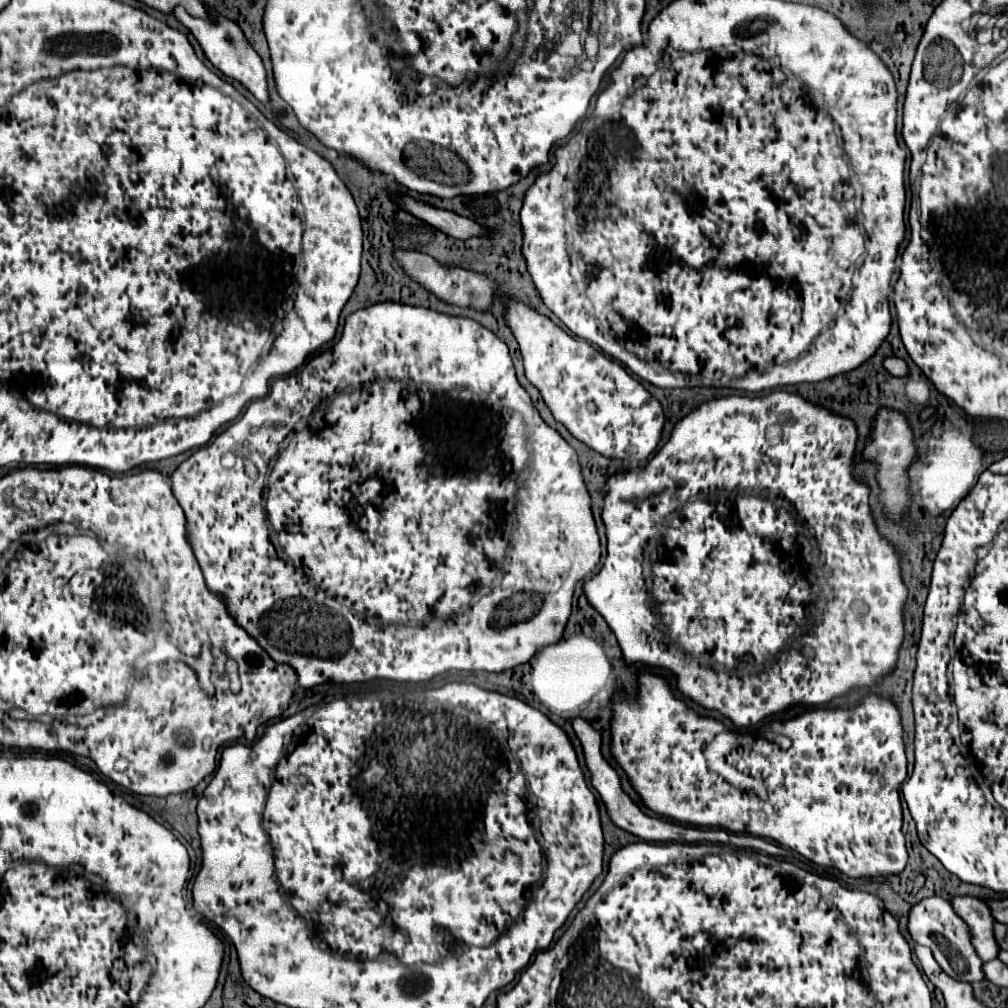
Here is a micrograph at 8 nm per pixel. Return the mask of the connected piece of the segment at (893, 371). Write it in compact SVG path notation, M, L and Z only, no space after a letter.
M895 356L885 358L883 360L883 368L887 368L887 372L891 376L905 376L907 374L907 364L901 358L895 358Z

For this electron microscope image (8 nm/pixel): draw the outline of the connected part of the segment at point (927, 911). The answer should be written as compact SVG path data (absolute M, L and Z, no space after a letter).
M931 896L931 898L925 898L925 900L917 902L915 906L911 906L907 930L917 944L929 946L933 950L935 960L941 964L943 972L949 974L951 978L955 978L959 982L969 982L969 984L983 980L983 972L981 972L983 962L979 960L979 956L975 954L975 950L971 946L965 922L953 912L949 900Z

